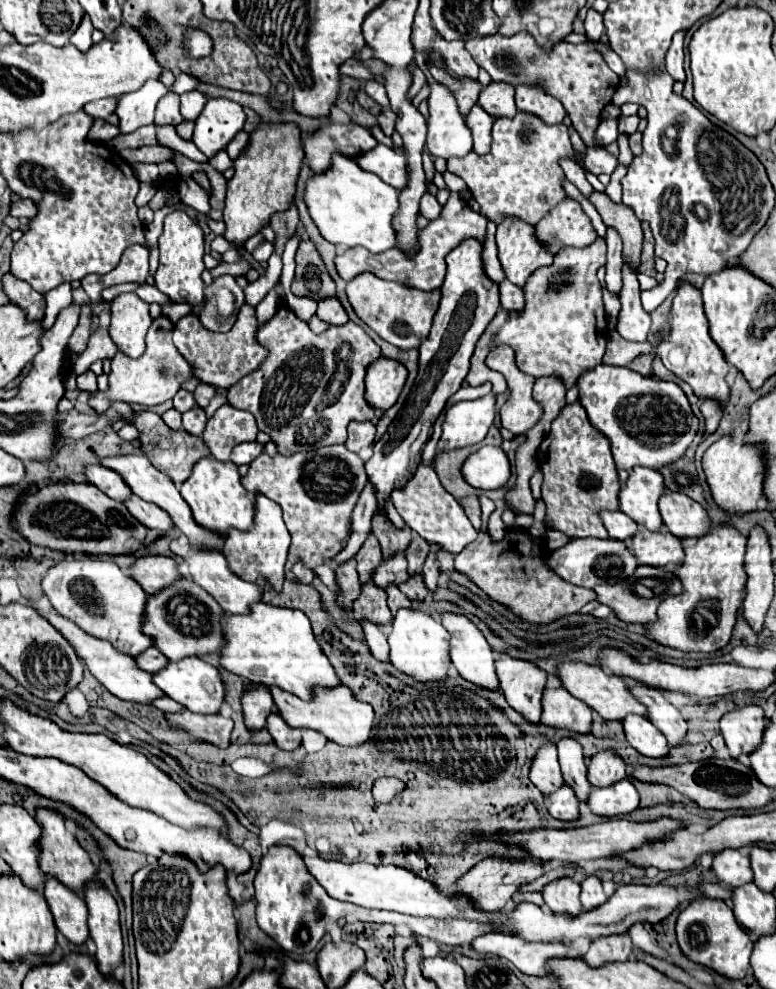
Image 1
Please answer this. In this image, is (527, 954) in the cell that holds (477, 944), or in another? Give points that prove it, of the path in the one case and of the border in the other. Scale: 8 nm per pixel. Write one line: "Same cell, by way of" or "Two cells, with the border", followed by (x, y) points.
Same cell, by way of (524, 951)

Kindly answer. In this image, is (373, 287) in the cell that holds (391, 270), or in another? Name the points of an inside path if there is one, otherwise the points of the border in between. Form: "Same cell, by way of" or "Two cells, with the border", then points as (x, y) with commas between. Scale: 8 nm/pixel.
Two cells, with the border (348, 283), (355, 276), (360, 276), (363, 272), (370, 272), (376, 274), (379, 278), (418, 288), (426, 293), (429, 293), (431, 290), (440, 289)

